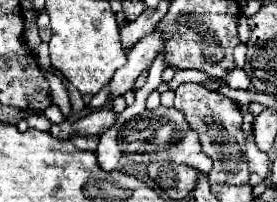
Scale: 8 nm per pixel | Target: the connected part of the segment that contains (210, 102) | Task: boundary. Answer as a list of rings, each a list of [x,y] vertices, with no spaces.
[[[187,82],[175,90],[175,108],[185,114],[189,128],[199,134],[199,144],[201,144],[203,152],[213,160],[213,170],[209,172],[209,182],[211,184],[249,182],[247,156],[241,156],[243,148],[245,148],[241,106],[235,100],[231,100],[215,90],[207,90],[201,84]]]

